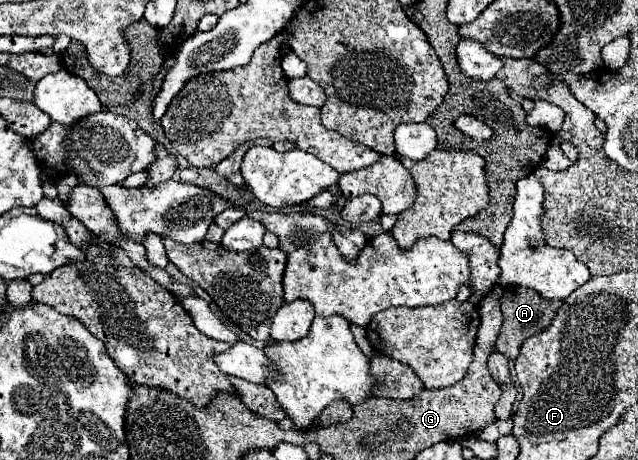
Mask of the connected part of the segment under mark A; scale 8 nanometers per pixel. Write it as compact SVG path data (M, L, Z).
M512 286L512 288L506 288L504 294L502 294L502 314L504 314L504 324L502 324L502 330L500 330L500 336L498 336L498 342L496 342L496 350L500 354L504 354L508 360L516 360L518 358L518 352L520 352L520 346L526 338L546 330L556 314L556 310L562 306L562 300L546 300L542 298L538 292L530 290L530 288L524 288L524 286Z

